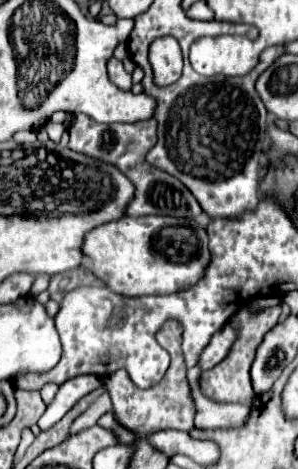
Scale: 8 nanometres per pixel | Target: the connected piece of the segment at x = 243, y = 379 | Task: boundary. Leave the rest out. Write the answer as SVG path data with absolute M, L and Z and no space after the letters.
M243 307L235 317L231 317L229 325L233 329L237 329L237 339L235 339L233 347L229 349L227 357L219 365L201 373L199 385L201 385L203 395L207 395L213 401L225 401L225 403L241 403L241 405L253 403L255 391L253 391L251 381L249 381L249 367L251 367L251 361L255 357L255 349L257 349L259 341L263 339L263 335L269 329L275 327L275 323L279 321L279 315L281 315L281 307L265 309L263 313L259 313L259 317L255 317L255 313L247 313L247 307Z

